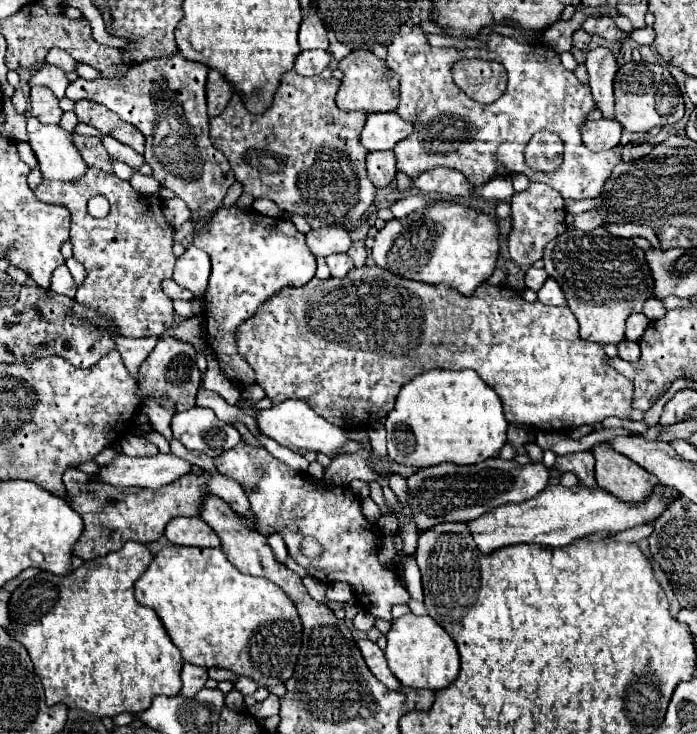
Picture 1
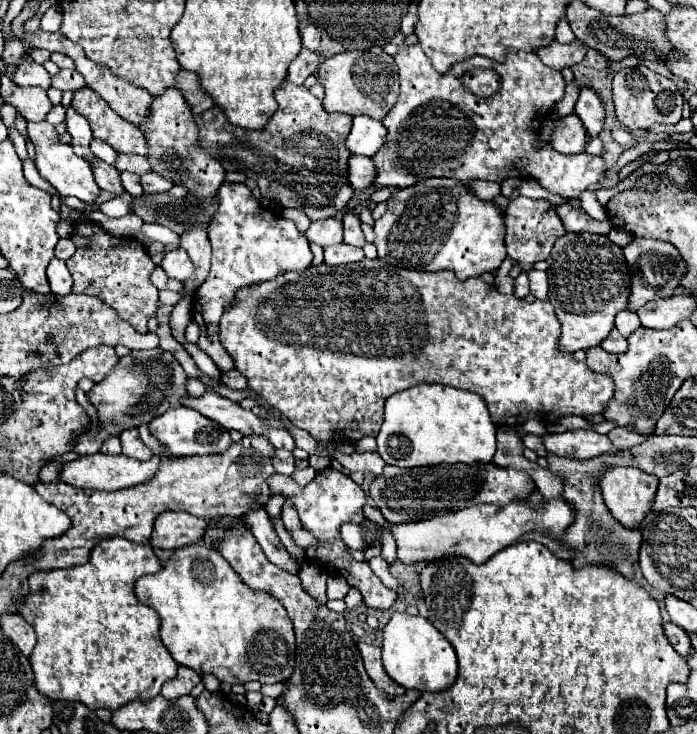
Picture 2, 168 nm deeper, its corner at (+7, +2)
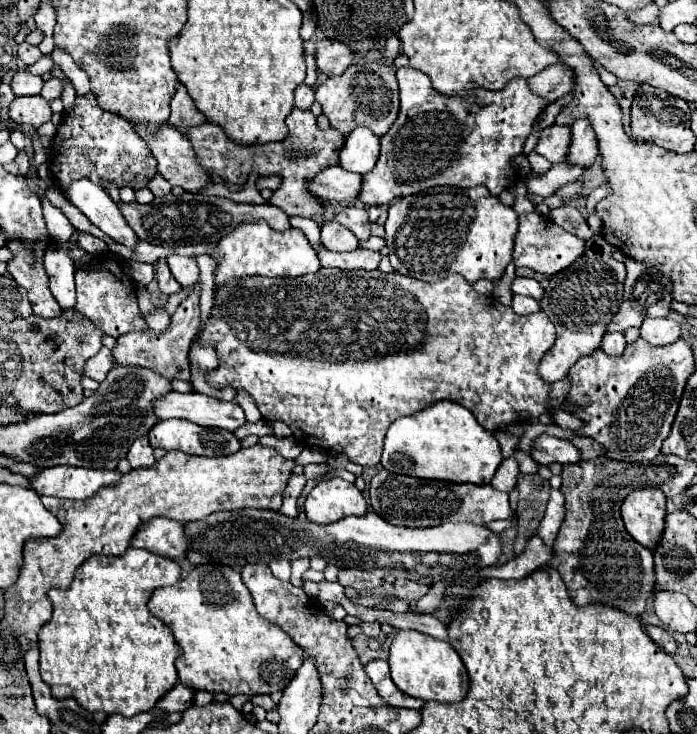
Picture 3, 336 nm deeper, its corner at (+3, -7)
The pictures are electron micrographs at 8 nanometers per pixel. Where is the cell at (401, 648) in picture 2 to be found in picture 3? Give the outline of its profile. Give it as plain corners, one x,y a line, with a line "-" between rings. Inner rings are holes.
403,630
397,632
391,644
391,678
399,686
401,692
413,698
421,698
425,702
461,702
469,690
469,674
459,658
457,650
443,640
435,640
427,634

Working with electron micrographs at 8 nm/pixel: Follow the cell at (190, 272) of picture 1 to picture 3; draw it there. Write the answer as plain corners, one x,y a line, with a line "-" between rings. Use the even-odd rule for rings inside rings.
169,256
169,268
181,286
193,286
199,280
199,266
193,256

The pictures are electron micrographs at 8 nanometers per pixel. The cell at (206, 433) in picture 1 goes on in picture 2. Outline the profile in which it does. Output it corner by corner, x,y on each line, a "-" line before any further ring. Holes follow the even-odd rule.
177,407
171,409
169,413
163,413
161,417
155,417
149,423
149,431
163,443
167,445
167,451
175,457
185,457
185,455
211,455
211,453
223,453
231,447
231,437
229,431
225,431
221,425
217,425
211,419
205,419
201,413
189,407

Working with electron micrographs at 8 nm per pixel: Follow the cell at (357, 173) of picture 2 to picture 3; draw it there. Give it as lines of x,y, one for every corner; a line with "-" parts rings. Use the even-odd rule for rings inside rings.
329,166
329,170
321,170
313,182
309,182
309,194
321,198
323,202
353,202
361,190
361,174
347,172
341,166

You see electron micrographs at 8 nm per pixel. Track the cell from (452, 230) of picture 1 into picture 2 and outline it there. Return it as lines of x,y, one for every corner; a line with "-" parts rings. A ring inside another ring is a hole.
425,179
395,191
387,211
373,225
379,259
419,271
453,271
459,281
499,269
505,253
503,213
491,201
477,199
455,179

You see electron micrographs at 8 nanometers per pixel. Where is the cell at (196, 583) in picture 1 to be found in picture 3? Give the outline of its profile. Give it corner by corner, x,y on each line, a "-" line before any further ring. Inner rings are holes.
211,564
197,566
177,584
155,590
149,600
149,610
171,628
175,642
183,648
183,654
177,658
175,666
179,672
179,682
193,690
205,690
211,694
225,692
229,696
271,694
283,690
303,664
303,650
277,624
257,614
251,592
243,584
241,574
233,568

